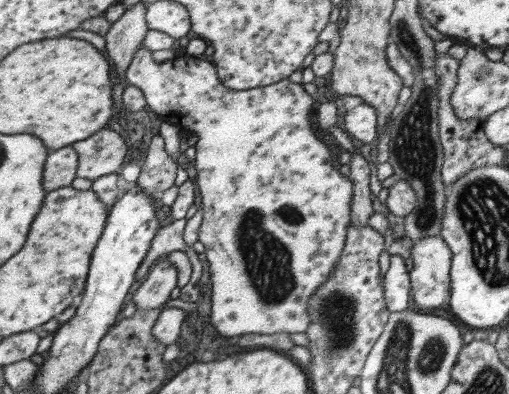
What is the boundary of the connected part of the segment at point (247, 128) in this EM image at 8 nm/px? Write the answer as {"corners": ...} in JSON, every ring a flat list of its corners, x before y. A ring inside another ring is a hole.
{"corners":[[140,44,125,76,129,85,135,85,143,92,147,106,159,115,163,122,175,124,180,130,197,138,197,157,193,164,197,169,197,188,201,194,203,210,198,240,205,245,205,254,207,262,209,262,209,274,211,274,210,281,212,283,211,322,213,326,223,336,305,332,310,323,309,315,306,314,308,298,330,277,331,269,334,268,343,254,347,229,351,225,350,202,353,193,353,183,335,169,329,148,313,132,313,126,311,126,313,97,305,91,302,83,293,83,289,79,254,89,233,90,222,85,216,66,212,61,200,60,198,57,185,54,157,63,151,57,152,53,152,50,149,50,144,44]]}

